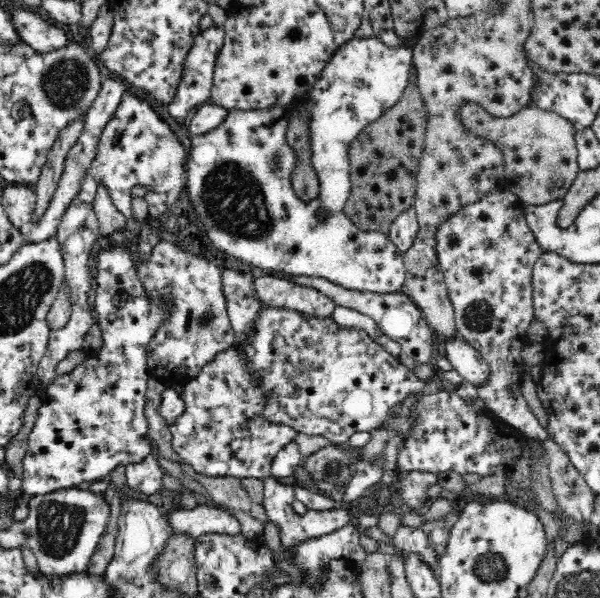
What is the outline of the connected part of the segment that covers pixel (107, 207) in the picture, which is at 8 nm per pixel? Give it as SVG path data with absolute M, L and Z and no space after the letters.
M99 185L97 197L91 204L96 213L101 233L109 239L110 235L127 227L128 217L116 208L105 187Z

